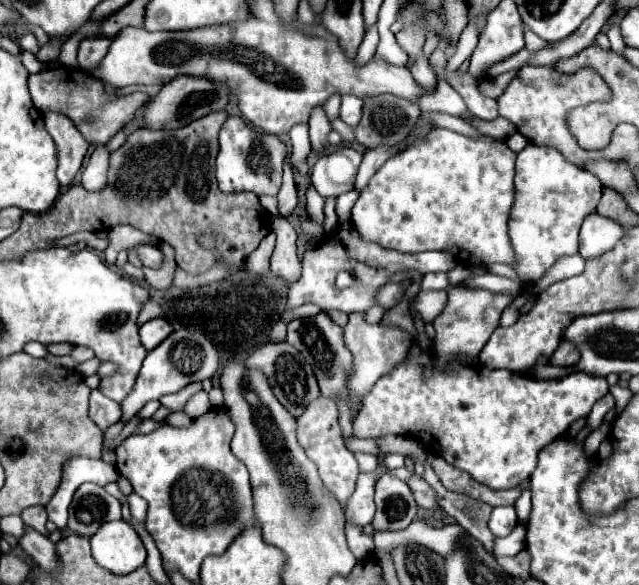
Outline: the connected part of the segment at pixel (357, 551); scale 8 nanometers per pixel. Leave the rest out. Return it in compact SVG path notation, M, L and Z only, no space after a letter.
M346 520L346 538L348 538L348 546L350 546L352 554L358 560L366 560L372 556L374 542L372 542L372 536L366 536L362 532L362 526L356 526L350 520Z

